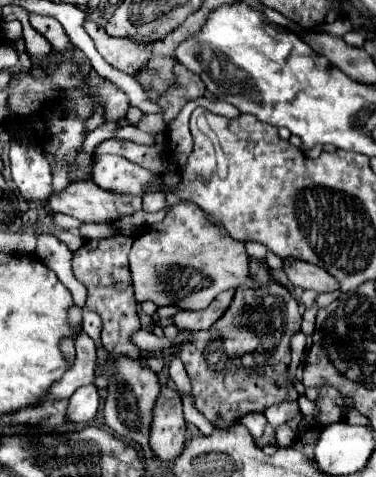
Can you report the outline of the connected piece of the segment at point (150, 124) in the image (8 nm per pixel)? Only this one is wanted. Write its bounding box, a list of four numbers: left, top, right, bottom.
[135,113,167,134]

